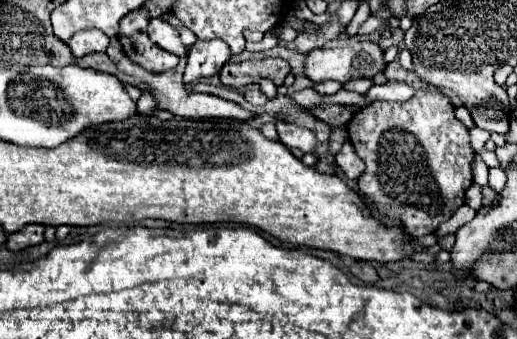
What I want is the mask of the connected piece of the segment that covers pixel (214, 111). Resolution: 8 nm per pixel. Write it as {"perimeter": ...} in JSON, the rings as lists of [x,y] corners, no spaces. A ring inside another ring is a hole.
{"perimeter":[[[128,57],[120,59],[114,63],[118,71],[142,81],[144,85],[148,85],[150,89],[146,89],[146,93],[150,93],[154,99],[156,99],[156,105],[160,109],[166,109],[170,111],[172,115],[178,115],[178,117],[192,117],[192,119],[210,119],[210,117],[218,117],[218,119],[236,119],[236,121],[250,121],[254,117],[254,113],[246,111],[244,107],[240,107],[238,103],[234,101],[228,101],[228,99],[222,99],[222,97],[216,97],[216,95],[208,95],[208,93],[194,93],[186,87],[186,83],[182,81],[182,75],[184,75],[184,65],[186,65],[186,59],[180,59],[180,63],[176,65],[176,69],[172,71],[166,71],[166,73],[150,73],[146,69],[142,69],[140,65],[132,63]]]}

